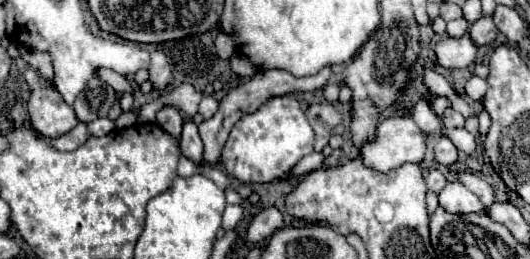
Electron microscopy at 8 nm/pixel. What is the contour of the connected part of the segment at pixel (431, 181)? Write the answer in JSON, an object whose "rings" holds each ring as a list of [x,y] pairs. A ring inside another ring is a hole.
{"rings":[[[433,169],[433,171],[431,171],[427,177],[425,177],[425,181],[427,181],[427,187],[429,187],[429,189],[433,189],[435,193],[439,193],[439,191],[445,187],[447,177],[445,177],[441,171]]]}

